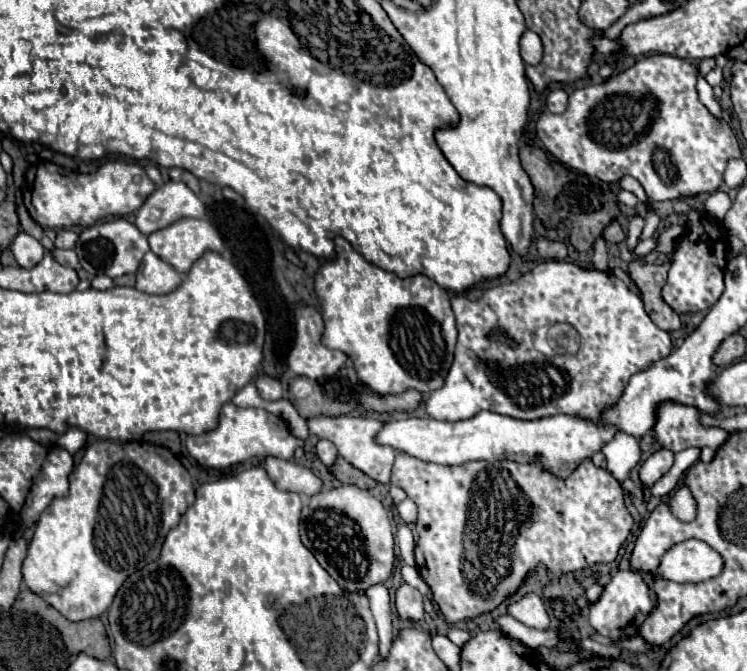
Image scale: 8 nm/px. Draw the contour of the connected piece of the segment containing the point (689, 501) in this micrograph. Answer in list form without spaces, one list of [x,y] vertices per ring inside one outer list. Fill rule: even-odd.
[[[679,484],[673,494],[667,496],[665,504],[669,506],[669,510],[673,512],[673,516],[677,516],[681,522],[693,522],[697,508],[695,508],[695,498],[691,496],[689,488],[685,484]]]

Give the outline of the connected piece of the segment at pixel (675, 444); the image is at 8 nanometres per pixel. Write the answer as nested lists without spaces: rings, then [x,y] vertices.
[[[665,402],[657,410],[655,438],[663,448],[671,452],[681,452],[689,446],[709,446],[717,450],[721,444],[725,444],[729,432],[701,426],[699,410],[693,406]]]

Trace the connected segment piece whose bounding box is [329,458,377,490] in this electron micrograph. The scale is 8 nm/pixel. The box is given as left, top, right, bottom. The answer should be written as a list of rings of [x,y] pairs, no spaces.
[[[337,458],[337,462],[329,468],[333,472],[333,476],[343,482],[343,484],[355,484],[359,488],[365,488],[365,490],[371,490],[377,486],[377,482],[373,478],[369,478],[367,474],[363,474],[361,470],[357,470],[355,466],[351,466],[349,462],[345,462],[343,458]]]

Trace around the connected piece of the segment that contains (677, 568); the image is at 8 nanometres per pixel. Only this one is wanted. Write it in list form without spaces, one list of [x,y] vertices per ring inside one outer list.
[[[685,540],[675,544],[658,566],[658,574],[678,583],[697,583],[721,572],[721,556],[701,540]]]

